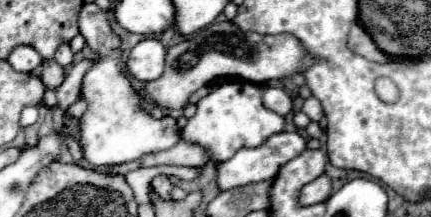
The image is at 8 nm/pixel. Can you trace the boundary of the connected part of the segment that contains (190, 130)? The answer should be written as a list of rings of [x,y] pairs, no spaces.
[[[223,83],[213,87],[207,97],[197,103],[197,113],[187,121],[181,137],[193,145],[205,149],[211,161],[221,163],[231,159],[243,147],[261,147],[271,135],[277,135],[285,127],[285,117],[263,105],[263,89],[255,83]]]

